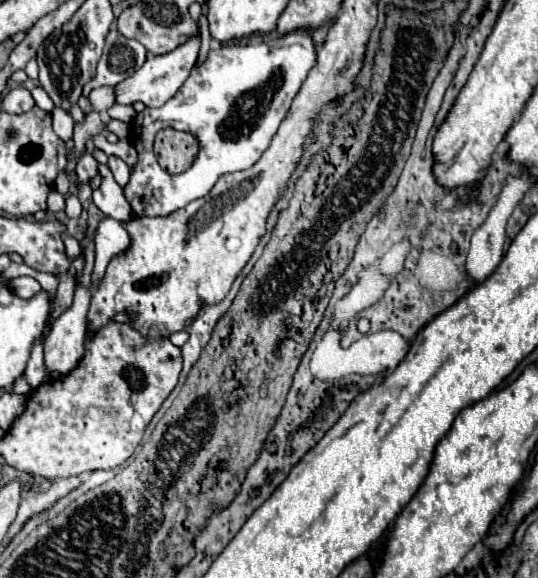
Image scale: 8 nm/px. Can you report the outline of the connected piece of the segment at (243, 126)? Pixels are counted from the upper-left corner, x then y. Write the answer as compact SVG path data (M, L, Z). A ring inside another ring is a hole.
M299 28L285 36L267 38L263 42L259 40L243 46L213 46L207 54L207 60L193 66L189 78L171 100L167 100L161 108L145 108L137 114L131 124L131 134L135 136L133 142L139 148L139 160L131 170L129 184L125 186L125 198L129 200L135 216L167 216L187 206L189 202L207 196L223 174L247 170L261 158L261 154L269 148L271 138L277 134L277 128L285 118L301 84L317 64L317 46L311 34L313 32L309 28ZM161 128L183 130L197 140L199 150L195 154L195 160L181 174L167 174L153 154L153 138Z

